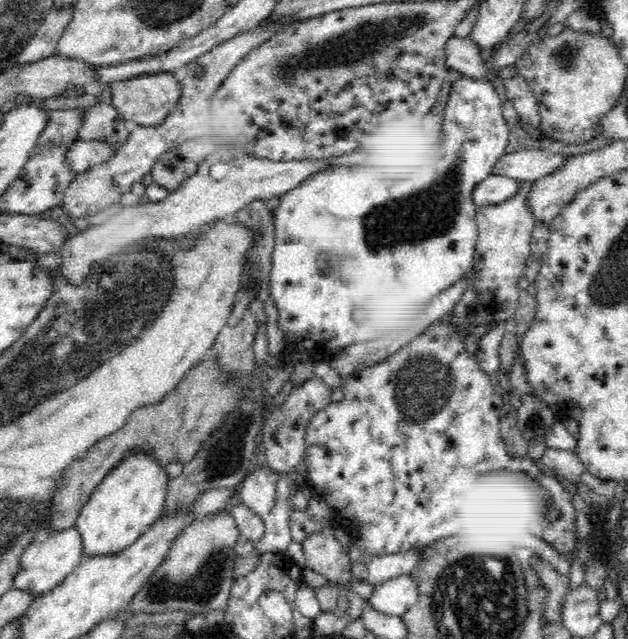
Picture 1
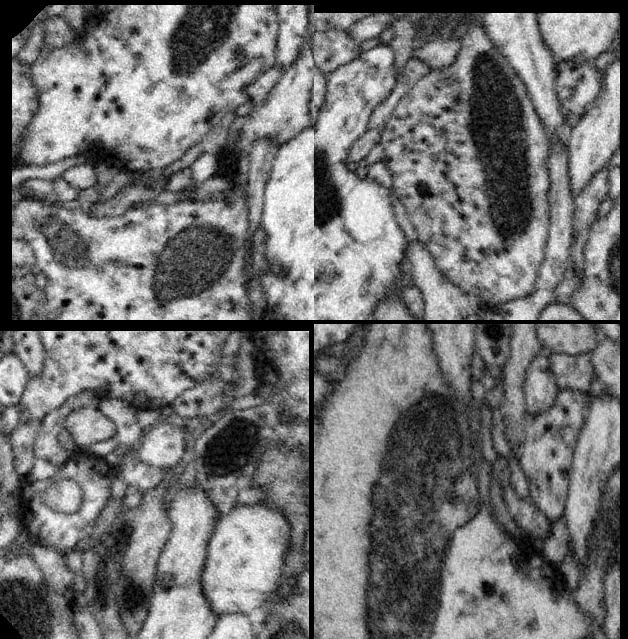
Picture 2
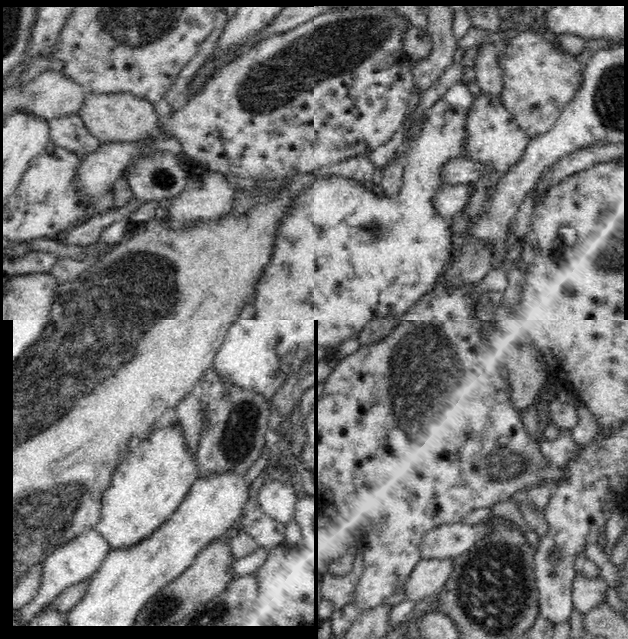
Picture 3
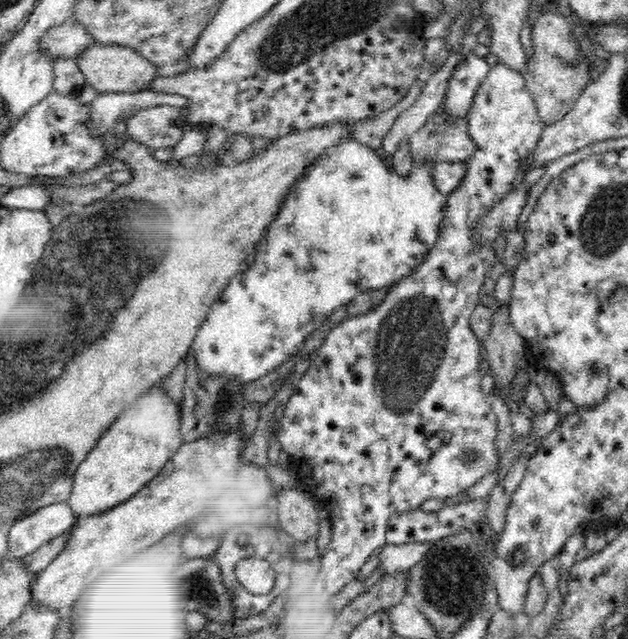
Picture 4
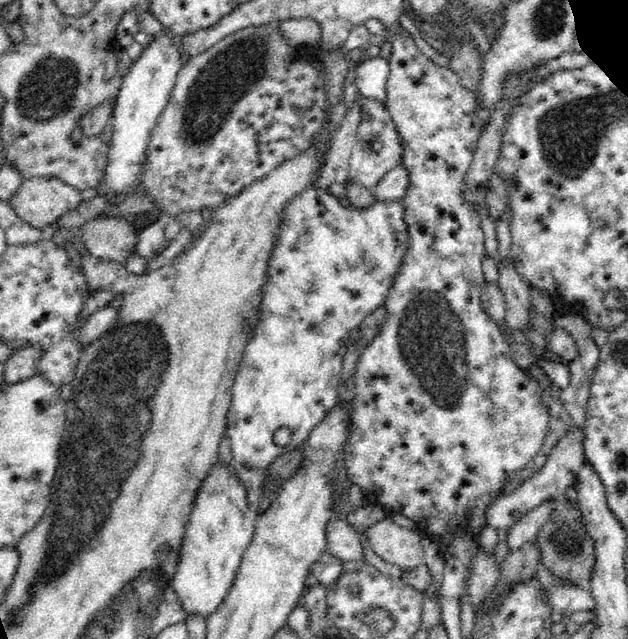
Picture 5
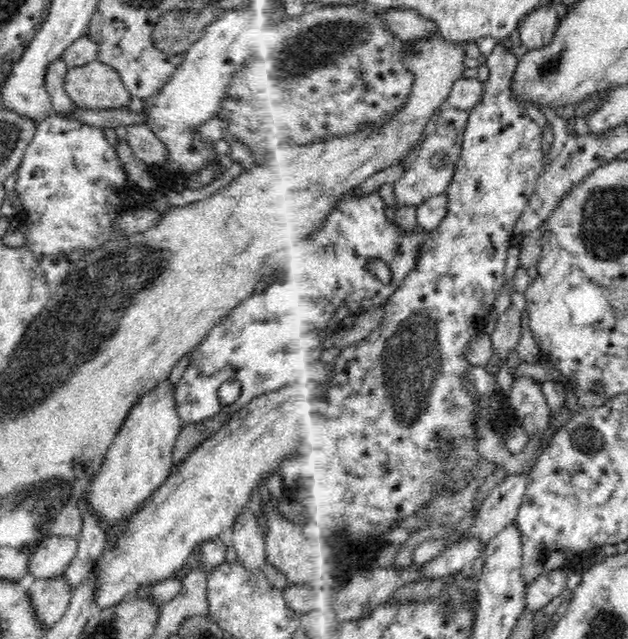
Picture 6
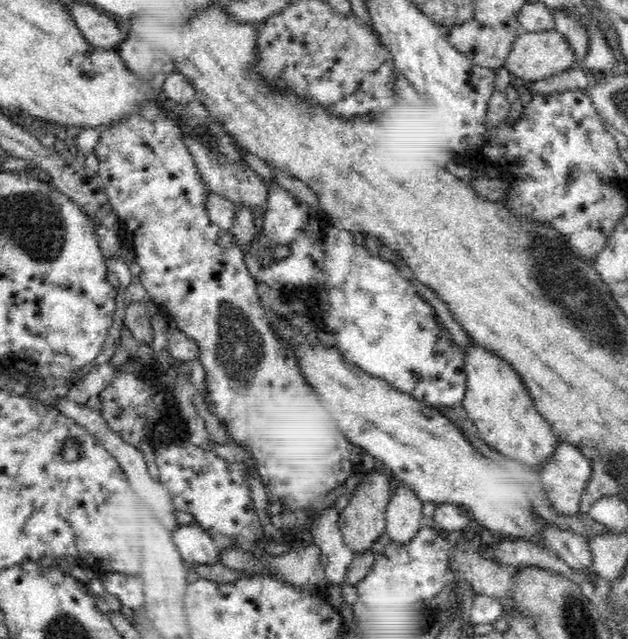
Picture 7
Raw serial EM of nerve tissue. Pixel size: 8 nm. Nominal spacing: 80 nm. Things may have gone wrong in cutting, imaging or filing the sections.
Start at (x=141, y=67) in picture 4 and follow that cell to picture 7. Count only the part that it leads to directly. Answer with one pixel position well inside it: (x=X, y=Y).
(x=535, y=57)

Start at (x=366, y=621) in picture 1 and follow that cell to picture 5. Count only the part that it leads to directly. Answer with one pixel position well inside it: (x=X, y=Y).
(x=568, y=599)

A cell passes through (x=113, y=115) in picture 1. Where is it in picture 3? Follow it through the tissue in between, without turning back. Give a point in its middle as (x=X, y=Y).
(x=70, y=131)

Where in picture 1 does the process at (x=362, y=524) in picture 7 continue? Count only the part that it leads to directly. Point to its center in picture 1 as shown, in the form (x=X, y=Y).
(x=324, y=553)

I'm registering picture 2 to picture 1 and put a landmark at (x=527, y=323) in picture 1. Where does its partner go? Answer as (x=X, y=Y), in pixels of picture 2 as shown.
(x=196, y=144)

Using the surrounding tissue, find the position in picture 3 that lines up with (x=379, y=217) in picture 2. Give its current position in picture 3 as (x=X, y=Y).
(x=320, y=195)

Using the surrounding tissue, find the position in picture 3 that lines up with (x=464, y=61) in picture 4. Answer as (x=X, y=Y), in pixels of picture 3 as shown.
(x=443, y=90)

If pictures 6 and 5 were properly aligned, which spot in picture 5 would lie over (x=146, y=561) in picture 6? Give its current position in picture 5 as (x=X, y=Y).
(x=257, y=613)

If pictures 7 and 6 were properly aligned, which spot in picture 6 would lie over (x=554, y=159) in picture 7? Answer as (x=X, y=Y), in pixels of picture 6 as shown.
(x=85, y=190)

